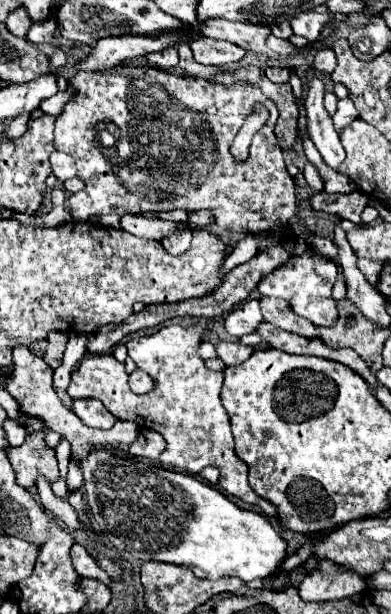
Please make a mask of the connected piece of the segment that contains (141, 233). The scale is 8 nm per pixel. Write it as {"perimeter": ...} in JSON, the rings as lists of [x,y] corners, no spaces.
{"perimeter":[[[124,215],[122,217],[122,229],[144,239],[156,239],[162,241],[168,233],[176,233],[176,229],[188,229],[188,223],[176,223],[176,221],[162,221],[154,217],[138,217],[138,215]]]}

